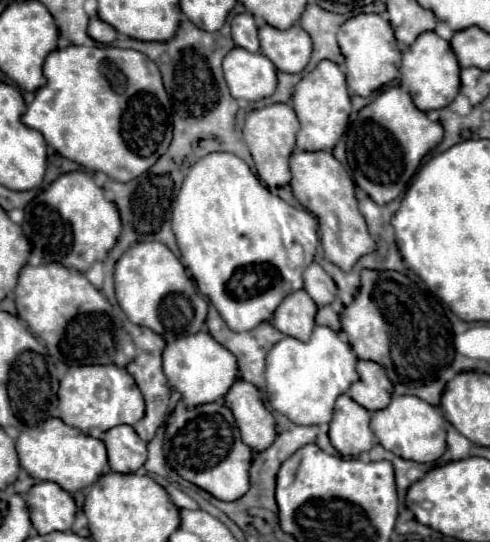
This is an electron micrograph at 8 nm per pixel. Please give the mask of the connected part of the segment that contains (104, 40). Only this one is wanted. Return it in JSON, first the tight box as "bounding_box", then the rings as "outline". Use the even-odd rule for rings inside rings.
{"bounding_box":[89,18,117,44],"outline":[[[91,18],[89,20],[89,36],[95,40],[95,42],[99,42],[99,44],[111,44],[115,38],[117,38],[117,32],[115,32],[115,28],[113,26],[109,26],[109,24],[105,24],[103,20],[99,20],[99,18]]]}

